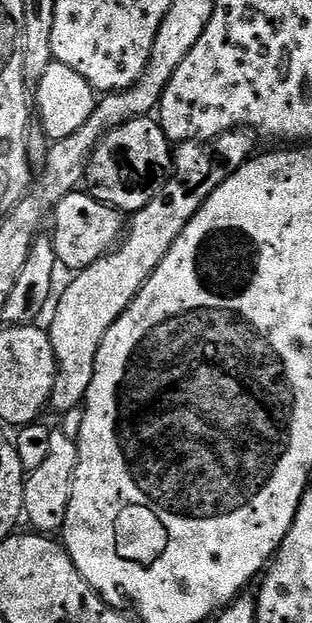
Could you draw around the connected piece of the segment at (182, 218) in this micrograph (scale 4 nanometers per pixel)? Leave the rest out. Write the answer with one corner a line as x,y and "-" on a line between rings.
247,128
231,130
222,136
212,139
210,142
181,142
174,150
174,169
160,191
142,209
135,211
131,215
130,225
116,249
109,254
103,254
97,262
90,264
87,268
79,271
76,278
64,291
59,291
54,302
54,309
51,311
52,323
46,326
48,339
54,348
56,357
56,383
52,389
51,409
56,409
57,415
65,414
71,410
79,410
84,405
85,398
88,397
90,380
94,376
94,364
98,356
98,348
110,332
110,328
120,317
130,308
130,304
138,296
138,292
146,284
146,280
156,271
158,264
170,252
174,240
190,224
190,220
202,208
202,204
224,183
242,164
246,164
257,153
257,135

